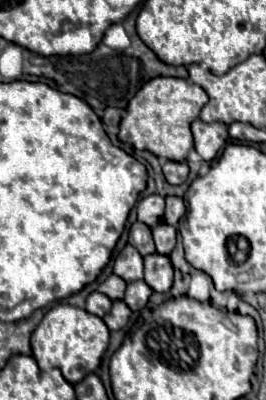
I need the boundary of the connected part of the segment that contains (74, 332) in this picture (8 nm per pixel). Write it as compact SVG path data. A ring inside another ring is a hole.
M71 304L53 306L31 334L31 348L37 364L45 366L45 362L49 362L53 368L59 368L65 380L71 384L83 380L99 366L107 346L109 346L107 324L99 316L93 316L83 308Z

